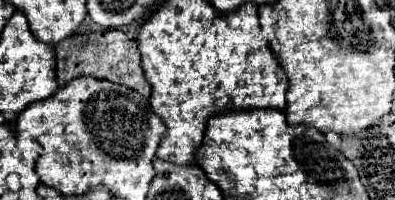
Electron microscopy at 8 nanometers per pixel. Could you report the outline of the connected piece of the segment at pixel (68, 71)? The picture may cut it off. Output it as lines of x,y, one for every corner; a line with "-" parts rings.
100,29
94,33
76,33
66,37
56,47
56,81
58,85
66,85
74,77
98,77
106,81
114,81
138,91
142,97
150,97
150,83
144,77
140,65
140,51
134,39
128,39
120,29

